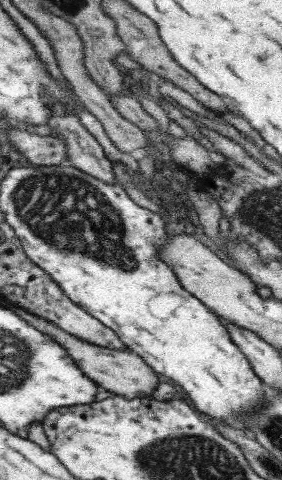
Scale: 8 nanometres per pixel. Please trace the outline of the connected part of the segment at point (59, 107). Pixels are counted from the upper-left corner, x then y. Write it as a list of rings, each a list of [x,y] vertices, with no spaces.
[[[59,101],[52,104],[52,117],[48,126],[58,132],[67,145],[70,162],[75,168],[87,171],[93,178],[115,184],[113,161],[108,160],[103,152],[103,146],[97,138],[85,129],[77,115],[68,113],[68,108]]]

